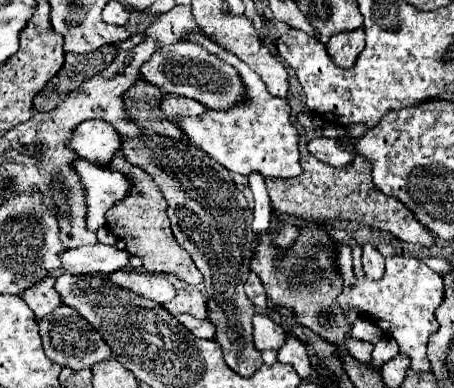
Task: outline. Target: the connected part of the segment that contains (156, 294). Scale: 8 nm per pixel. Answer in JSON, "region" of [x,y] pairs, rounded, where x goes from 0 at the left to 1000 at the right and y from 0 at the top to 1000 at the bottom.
{"region":[[[260,696],[247,706],[233,706],[233,727],[273,747],[291,747],[295,758],[339,773],[348,784],[366,784],[370,773],[379,773],[379,763],[388,763],[383,737],[357,706]]]}

